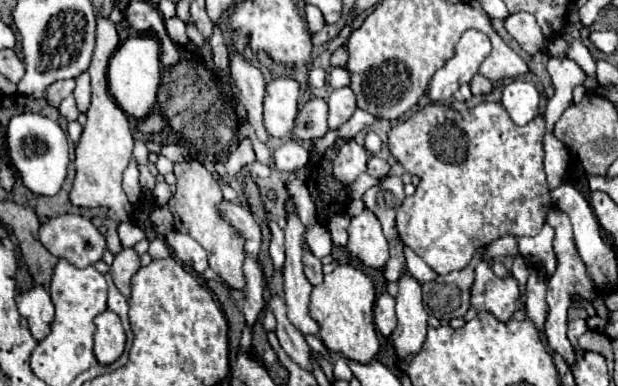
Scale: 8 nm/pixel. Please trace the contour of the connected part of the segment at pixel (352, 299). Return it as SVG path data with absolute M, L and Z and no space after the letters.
M337 266L331 274L325 276L321 286L315 286L311 292L311 318L319 324L319 338L331 354L341 354L347 360L359 364L369 364L377 350L379 338L373 324L373 304L375 290L369 276L353 266Z

